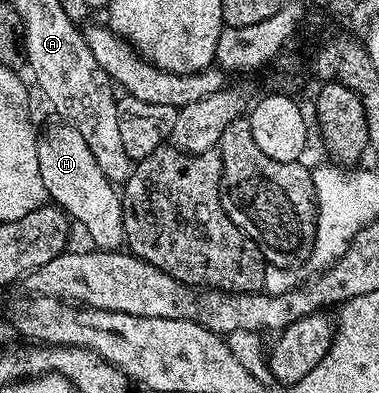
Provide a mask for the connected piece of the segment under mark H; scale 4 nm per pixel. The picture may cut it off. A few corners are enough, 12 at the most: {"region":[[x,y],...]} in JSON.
{"region":[[82,133],[37,136],[48,196],[95,248],[125,240],[123,198]]}

